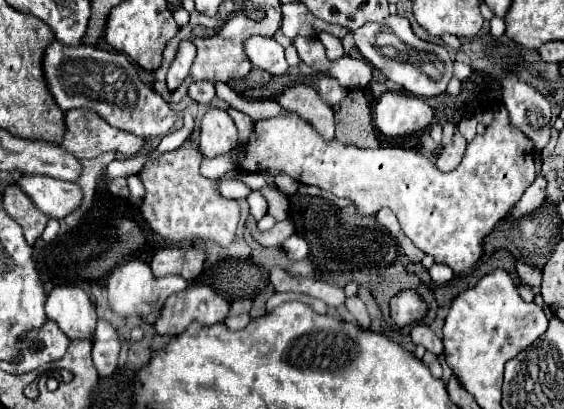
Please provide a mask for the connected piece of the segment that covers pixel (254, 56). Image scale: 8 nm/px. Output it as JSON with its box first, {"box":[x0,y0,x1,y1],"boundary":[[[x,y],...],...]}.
{"box":[245,35,289,75],"boundary":[[[255,35],[245,41],[245,53],[255,67],[261,67],[271,75],[285,75],[289,69],[283,47],[275,39]]]}

